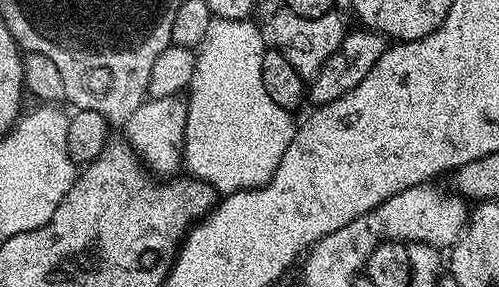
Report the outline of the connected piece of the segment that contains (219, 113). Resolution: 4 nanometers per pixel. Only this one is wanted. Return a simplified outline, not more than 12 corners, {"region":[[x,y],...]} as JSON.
{"region":[[215,17],[194,59],[182,165],[269,183],[294,138],[264,91],[268,41]]}

